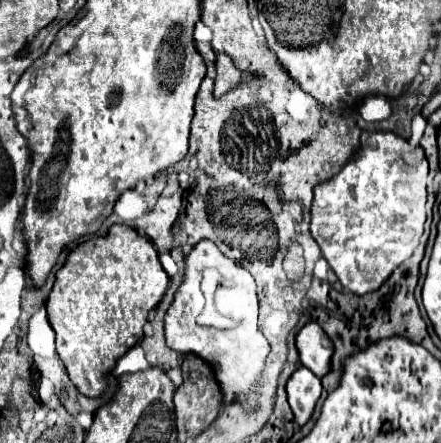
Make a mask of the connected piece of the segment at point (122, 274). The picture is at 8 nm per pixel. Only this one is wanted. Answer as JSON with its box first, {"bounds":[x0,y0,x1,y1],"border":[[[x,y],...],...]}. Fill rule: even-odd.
{"bounds":[47,224,169,397],"border":[[[115,224],[105,237],[91,239],[71,251],[65,265],[57,271],[55,285],[47,299],[47,313],[49,323],[57,333],[57,353],[79,393],[85,397],[101,397],[105,393],[107,375],[117,359],[141,341],[147,315],[161,303],[167,285],[169,277],[159,263],[153,243],[126,225]]]}

